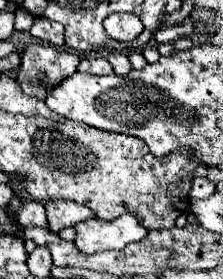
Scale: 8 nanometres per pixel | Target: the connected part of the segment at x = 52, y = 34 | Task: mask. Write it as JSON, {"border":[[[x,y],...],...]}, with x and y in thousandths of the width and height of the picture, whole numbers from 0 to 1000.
{"border":[[[161,65],[135,100],[135,122],[161,136],[188,136],[242,165],[287,165],[287,93],[260,79],[233,79],[206,65]]]}

